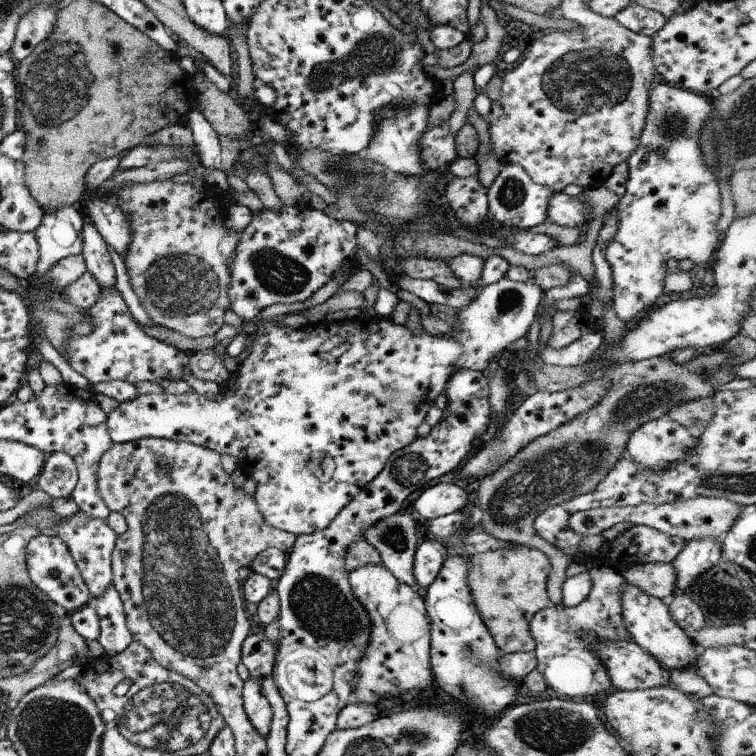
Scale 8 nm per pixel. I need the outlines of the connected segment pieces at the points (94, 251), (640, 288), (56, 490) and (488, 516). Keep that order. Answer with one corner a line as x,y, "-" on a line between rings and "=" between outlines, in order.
91,223
82,228
83,248
82,256
90,274
98,280
101,288
114,288
117,283
116,270
108,252
107,243
98,232
98,228
=
652,84
649,92
649,110
639,147
626,161
629,164
627,189
618,204
619,227
614,240
606,247
605,255
613,274
613,307
626,324
636,323
641,316
655,307
656,298
664,293
665,278
670,274
664,264
674,258
689,258
697,265
706,265
721,245
716,224
722,216
720,188
715,174
704,160
701,150
702,130
712,116
709,97
670,84
=
64,452
47,456
37,477
37,487
51,498
71,497
79,478
74,460
=
666,357
605,365
602,374
611,378
611,388
595,407
534,439
502,468
475,484
482,532
548,555
551,571
547,578
547,591
552,605
563,602
562,585
568,578
566,568
572,558
536,532
534,521
538,515
547,508
562,506
574,497
592,492
626,454
628,439
638,427
668,415
682,403
714,398
716,394
714,385
707,381
707,373
690,371

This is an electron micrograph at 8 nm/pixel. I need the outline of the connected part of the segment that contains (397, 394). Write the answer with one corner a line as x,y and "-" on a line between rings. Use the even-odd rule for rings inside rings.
506,277
502,278
499,282
496,282
492,285
484,285
484,288
482,288
482,292
478,294
478,296
466,307
463,309
458,310
458,314
456,314
456,324
452,326
454,328
454,333
450,336
442,336
441,338
437,338
436,336
428,335
428,333
424,332
423,334
420,334
419,336
413,335
406,326
401,326
400,324
396,324
393,322
390,317
389,318
378,318
376,316
372,315
366,315
365,313
360,314
358,318
341,318
340,320
336,320
335,322
331,322
328,320
318,320
318,322
314,322
313,324
309,324
304,328
288,328
288,326
278,326
277,320
272,320
272,322
262,322
260,324
259,329
257,330
257,333
254,334
253,337
251,337
251,351
250,354
243,360
241,363
241,367
239,368
239,376
235,379
233,378
233,375
230,375
229,378
224,380
220,384
220,394
215,399
209,399
205,396
199,395
196,391
192,393
186,393
183,395
173,395
168,393
158,393
158,394
141,394
138,395
134,400
126,401
123,403
120,403
110,414
108,414
108,418
106,418
106,426
108,426
108,434
110,434
110,439
113,440
114,443
122,443
125,442
132,442
140,440
141,438
148,438
148,437
160,437
165,439
170,439
173,441
186,441
187,443
192,443
201,447
209,448
210,450
216,451
220,454
230,454
230,456
236,456
236,458
239,458
239,465
240,467
243,467
245,469
246,475
252,477
255,480
255,483
257,484
255,488
255,493
253,494
255,496
255,501
257,502
258,508
260,509
260,512
262,513
262,516
264,517
264,520
266,521
267,525
273,526
276,529
280,529
292,534
298,535
305,535
305,534
312,534
314,531
325,529
330,522
332,522
332,519
351,501
351,498
354,498
359,491
361,491
366,485
369,484
371,480
374,480
376,476
378,476
378,473
384,468
384,465
386,464
386,461
389,460
390,456
394,454
397,450
400,450
401,448
404,448
407,444
410,444
416,437
416,428
422,424
422,421
425,420
426,413
429,412
429,408
434,405
434,401
440,394
443,394
445,392
445,388
447,385
447,382
449,381
449,378
451,377
451,374
456,369
472,369
473,371
483,371
490,368
490,366
495,363
499,359
503,359
506,354
514,349
514,341
518,340
521,336
527,337
528,329
534,322
534,318
537,317
537,315
540,313
540,308
543,304
543,294
544,291
536,282
534,282
534,278
530,277
528,280
524,280
524,282
518,282
518,281
512,281
507,279
-
312,452
324,452
324,454
328,454
328,456
332,456
332,460
338,460
338,464
336,464
336,468
334,468
334,474
332,474
332,478
330,478
330,484
326,482
320,482
314,474
310,474
308,470
306,470
306,462
310,460
310,454

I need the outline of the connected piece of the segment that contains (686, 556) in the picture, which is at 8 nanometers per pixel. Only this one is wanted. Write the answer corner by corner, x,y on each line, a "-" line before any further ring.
720,539
688,541
684,550
671,562
676,571
674,594
685,593
709,568
720,564

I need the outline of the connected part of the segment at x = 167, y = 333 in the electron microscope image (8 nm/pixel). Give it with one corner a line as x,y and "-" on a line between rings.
160,325
155,326
142,326
142,330
147,336
163,341
168,345
173,345
177,349
184,352
192,352
205,350
208,348
214,348
215,345
220,343
220,340
216,338
216,335
202,336
202,338
190,338
190,336
184,336
180,332
170,330
170,328
162,327

